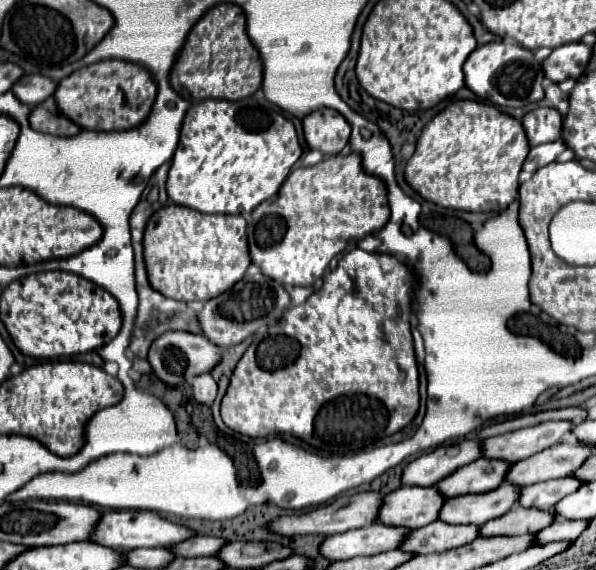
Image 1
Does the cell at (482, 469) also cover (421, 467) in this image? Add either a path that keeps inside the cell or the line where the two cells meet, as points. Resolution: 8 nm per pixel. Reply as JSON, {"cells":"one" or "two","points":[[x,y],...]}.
{"cells":"two","points":[[435,486],[446,476],[451,476],[458,468],[471,464],[474,460],[482,457]]}

